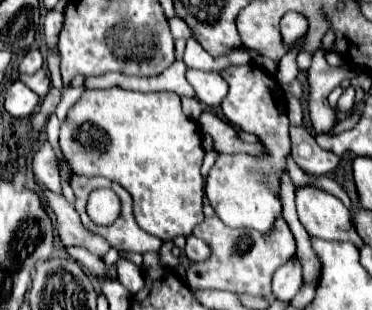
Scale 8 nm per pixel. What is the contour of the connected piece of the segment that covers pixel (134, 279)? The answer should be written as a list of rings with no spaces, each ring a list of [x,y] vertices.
[[[121,260],[117,262],[117,280],[131,292],[135,294],[137,290],[143,288],[143,274],[141,268],[129,260]]]

